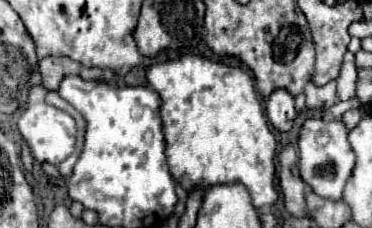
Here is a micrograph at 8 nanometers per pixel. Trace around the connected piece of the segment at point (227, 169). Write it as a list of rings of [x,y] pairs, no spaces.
[[[188,53],[178,59],[152,63],[146,69],[146,81],[162,99],[158,117],[162,119],[162,133],[166,141],[164,155],[168,159],[170,173],[186,191],[190,191],[194,185],[210,187],[218,183],[240,181],[246,185],[256,207],[272,205],[278,199],[274,189],[276,139],[268,129],[262,99],[255,90],[253,78],[246,70],[234,65],[230,67],[224,61],[212,61],[202,55]]]

